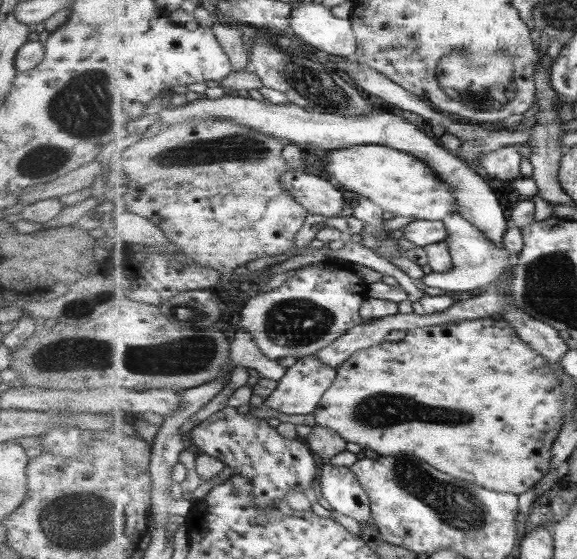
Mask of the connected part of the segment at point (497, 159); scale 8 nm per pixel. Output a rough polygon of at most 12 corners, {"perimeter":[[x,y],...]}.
{"perimeter":[[521,146],[486,154],[483,171],[504,182],[523,178]]}

